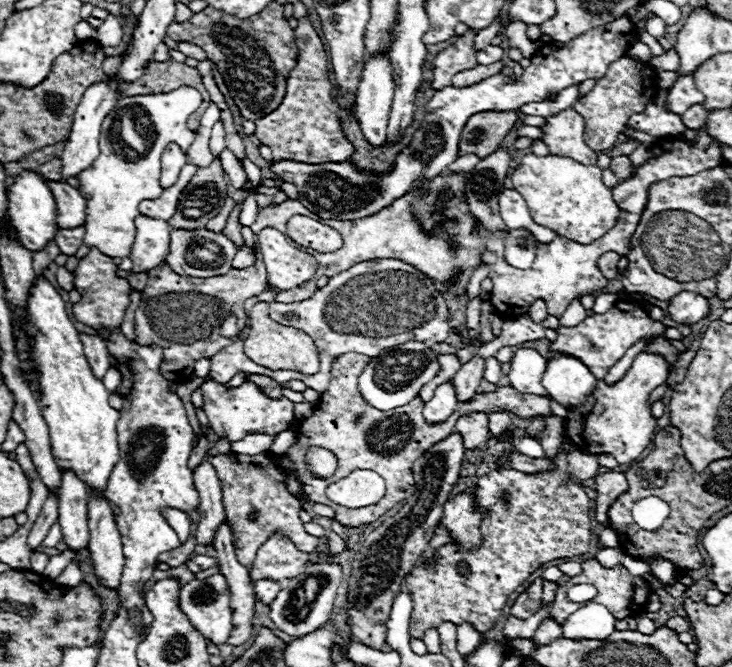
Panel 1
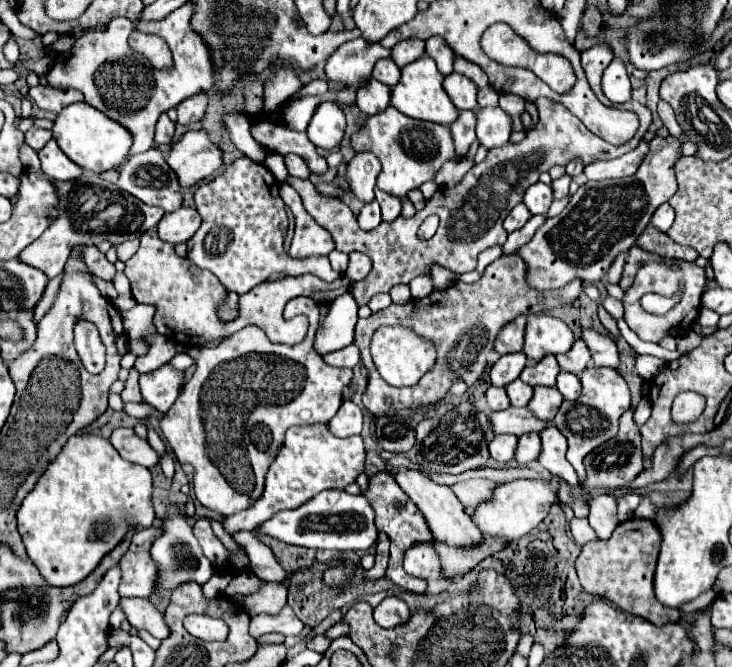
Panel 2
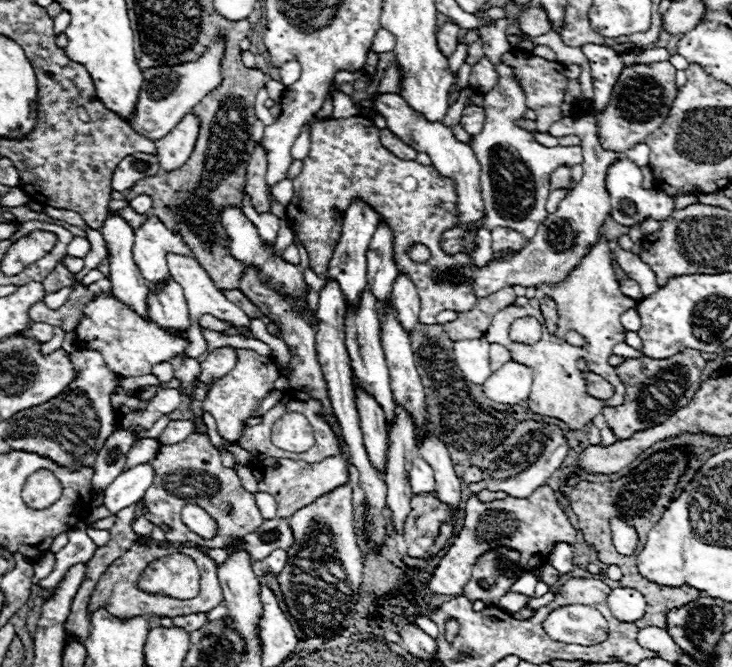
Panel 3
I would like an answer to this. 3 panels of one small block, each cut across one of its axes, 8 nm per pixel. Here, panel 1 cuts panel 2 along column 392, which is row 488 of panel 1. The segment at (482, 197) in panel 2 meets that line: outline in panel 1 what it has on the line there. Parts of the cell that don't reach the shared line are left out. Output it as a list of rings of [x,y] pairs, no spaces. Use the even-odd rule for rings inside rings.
[[[230,452],[226,456],[214,456],[212,466],[218,474],[220,486],[222,486],[222,506],[226,512],[226,522],[232,532],[232,542],[236,550],[238,562],[244,562],[244,566],[250,566],[258,548],[274,534],[280,532],[286,538],[294,542],[294,546],[300,552],[316,552],[320,540],[306,534],[302,528],[302,522],[298,518],[300,502],[286,490],[284,476],[270,464],[268,454],[258,456],[244,456]],[[256,508],[260,512],[260,518],[256,522],[248,520],[248,512]]]

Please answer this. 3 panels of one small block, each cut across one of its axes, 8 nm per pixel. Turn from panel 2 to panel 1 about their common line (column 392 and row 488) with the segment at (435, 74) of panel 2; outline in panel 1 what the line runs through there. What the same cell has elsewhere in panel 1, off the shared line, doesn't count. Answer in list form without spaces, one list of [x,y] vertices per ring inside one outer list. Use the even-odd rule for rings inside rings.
[[[38,276],[28,298],[32,334],[36,346],[32,352],[34,364],[40,368],[40,408],[46,424],[50,426],[50,444],[56,466],[60,470],[72,470],[88,488],[88,492],[104,494],[108,478],[118,454],[118,410],[108,404],[110,392],[104,388],[102,380],[92,374],[92,368],[82,352],[82,342],[74,324],[70,322],[64,300],[54,290],[54,286]]]

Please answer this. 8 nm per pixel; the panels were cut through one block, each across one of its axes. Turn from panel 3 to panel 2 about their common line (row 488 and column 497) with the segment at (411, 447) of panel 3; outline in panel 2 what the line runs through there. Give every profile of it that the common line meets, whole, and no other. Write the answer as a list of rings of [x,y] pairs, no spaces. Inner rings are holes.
[[[490,386],[488,392],[486,392],[486,398],[488,398],[490,410],[504,410],[504,408],[510,406],[510,400],[508,400],[508,394],[506,394],[504,388]]]

